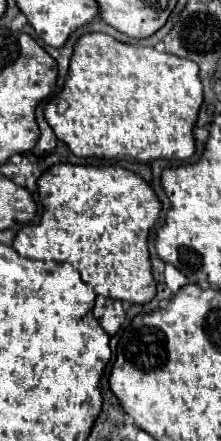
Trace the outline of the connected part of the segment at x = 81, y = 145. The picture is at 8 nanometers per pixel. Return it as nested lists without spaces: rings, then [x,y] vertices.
[[[84,34],[74,48],[70,60],[68,80],[60,94],[44,108],[44,116],[56,136],[78,158],[100,160],[130,160],[130,162],[154,162],[160,158],[188,160],[196,152],[192,128],[198,120],[200,106],[204,102],[204,88],[200,82],[200,70],[192,60],[176,58],[156,48],[130,46],[114,40],[108,34]]]

